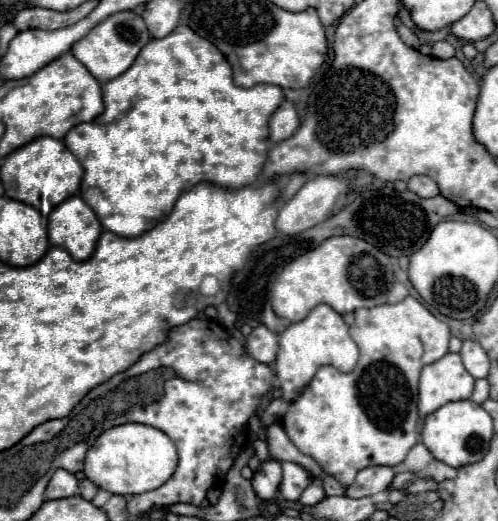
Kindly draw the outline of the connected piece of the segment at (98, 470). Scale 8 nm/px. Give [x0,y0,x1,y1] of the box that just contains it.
[84,424,178,496]

